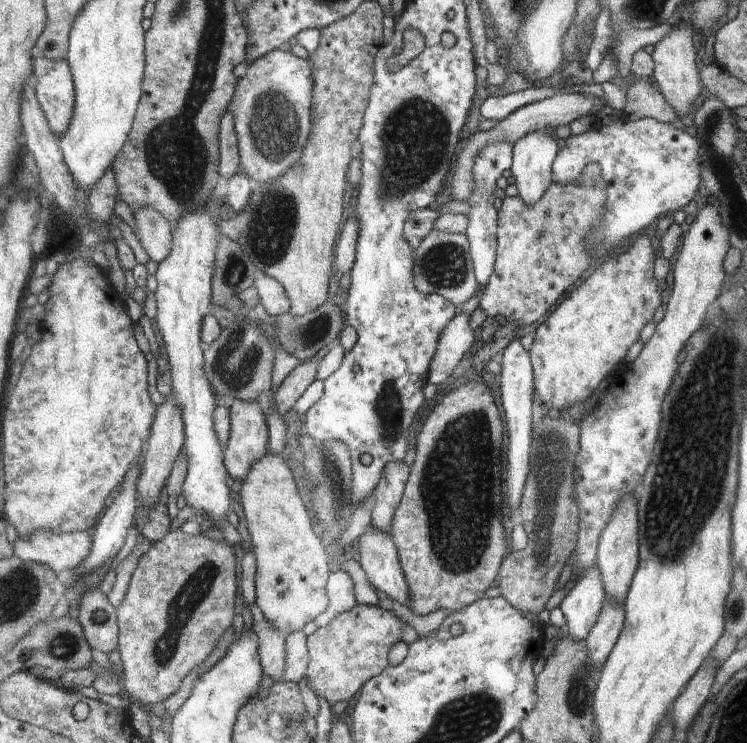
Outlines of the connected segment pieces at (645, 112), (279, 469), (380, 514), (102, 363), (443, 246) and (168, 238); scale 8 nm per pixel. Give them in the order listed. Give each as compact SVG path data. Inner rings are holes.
M636 77L634 84L626 92L628 102L622 112L627 118L648 117L659 120L662 124L670 124L680 116L663 94L656 92L648 84L648 79Z
M268 452L256 462L242 480L240 502L257 564L255 603L273 628L285 636L302 631L306 623L327 610L330 600L326 596L328 556L312 530L310 516L296 492L292 472L284 459L284 453Z
M390 461L384 476L374 493L374 508L371 510L372 527L391 532L394 514L406 492L407 480L410 478L410 468L404 461Z
M70 246L68 251L62 250L64 256L61 267L53 276L52 284L48 288L51 299L46 304L46 318L41 324L43 339L33 347L32 358L24 362L22 378L20 384L16 386L12 398L7 399L6 422L4 422L4 442L6 442L6 462L7 489L5 497L7 505L4 515L9 522L16 526L20 536L29 537L32 533L40 529L54 529L60 532L89 531L92 532L102 519L103 514L111 505L110 492L114 492L118 486L123 486L127 479L128 472L132 467L143 464L144 451L147 440L151 438L152 427L155 424L156 411L158 405L152 400L150 394L150 364L146 353L138 346L136 338L136 322L130 318L122 294L110 283L107 272L92 259L82 258L76 246Z
M432 229L415 248L412 267L416 290L422 294L440 294L454 304L470 300L480 286L475 279L467 236Z
M146 205L134 212L137 234L140 236L151 260L160 264L170 256L172 250L173 224L170 219L154 206Z

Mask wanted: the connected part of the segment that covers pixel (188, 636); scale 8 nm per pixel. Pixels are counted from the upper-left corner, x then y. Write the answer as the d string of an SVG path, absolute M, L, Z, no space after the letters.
M174 528L140 561L128 596L117 608L121 626L119 652L125 666L125 685L132 701L151 709L158 702L170 698L184 676L208 658L222 632L232 624L234 596L238 592L234 570L238 558L232 550L226 540L216 540L204 534L189 535Z

